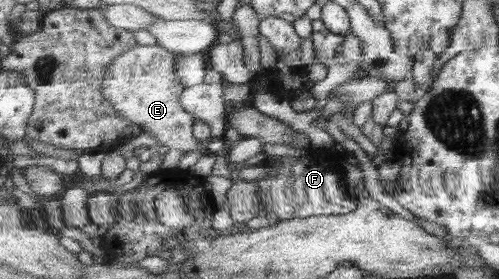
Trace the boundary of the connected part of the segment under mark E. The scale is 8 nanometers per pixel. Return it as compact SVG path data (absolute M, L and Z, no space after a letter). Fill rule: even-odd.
M137 45L127 52L121 53L106 68L105 78L102 80L103 97L113 103L113 108L128 118L133 125L140 126L148 134L152 134L157 144L173 150L184 150L186 153L201 151L201 140L194 135L197 118L185 110L181 104L181 94L186 89L181 77L176 73L176 54L161 45Z

